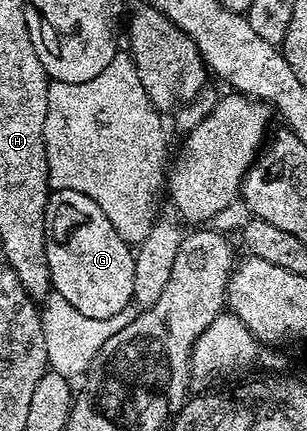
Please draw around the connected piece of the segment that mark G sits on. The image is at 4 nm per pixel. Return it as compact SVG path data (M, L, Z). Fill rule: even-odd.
M65 189L53 190L48 196L46 227L46 263L50 267L52 288L60 293L71 307L90 319L108 319L117 315L126 306L133 304L134 259L133 246L123 241L114 227L88 195Z

